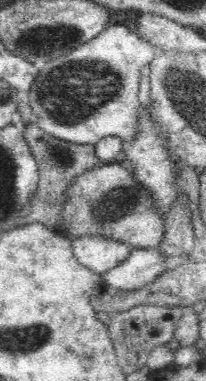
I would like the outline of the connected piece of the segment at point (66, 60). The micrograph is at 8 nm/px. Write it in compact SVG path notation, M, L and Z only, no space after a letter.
M123 24L108 25L94 38L72 53L50 59L25 97L38 127L56 139L88 145L116 136L129 142L137 132L140 115L140 70L160 51Z

